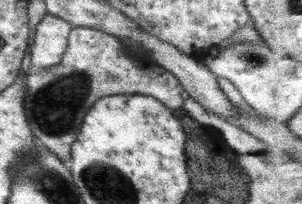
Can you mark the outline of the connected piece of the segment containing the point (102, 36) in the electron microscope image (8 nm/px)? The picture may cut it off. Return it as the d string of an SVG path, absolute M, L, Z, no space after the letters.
M72 27L62 61L46 69L31 66L28 72L24 88L24 113L27 122L34 136L42 142L42 146L56 154L66 165L71 162L71 145L79 136L84 116L101 97L115 94L142 94L156 98L172 111L182 108L184 101L181 95L184 88L174 74L149 60L131 56L113 35L94 28Z

